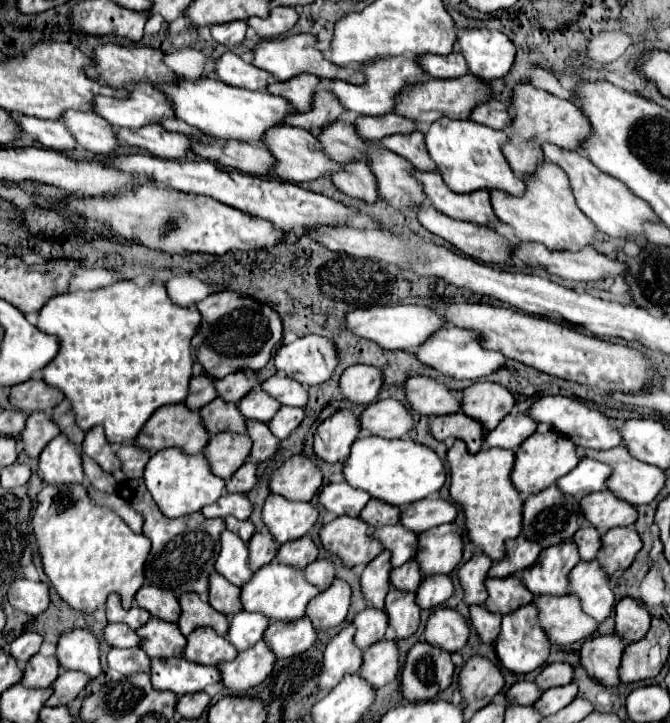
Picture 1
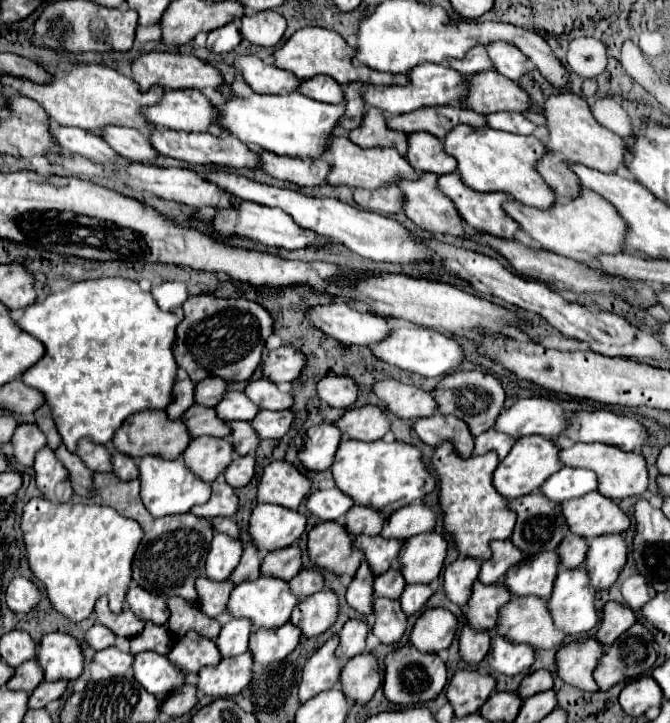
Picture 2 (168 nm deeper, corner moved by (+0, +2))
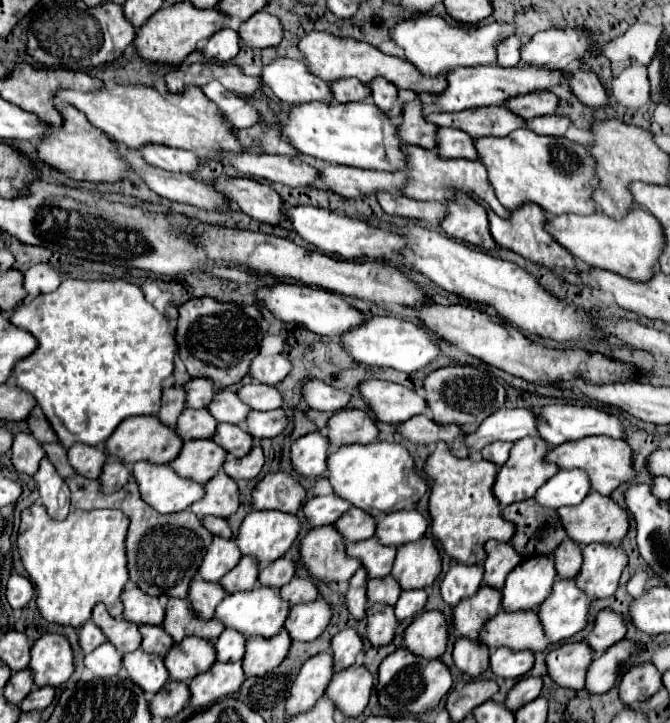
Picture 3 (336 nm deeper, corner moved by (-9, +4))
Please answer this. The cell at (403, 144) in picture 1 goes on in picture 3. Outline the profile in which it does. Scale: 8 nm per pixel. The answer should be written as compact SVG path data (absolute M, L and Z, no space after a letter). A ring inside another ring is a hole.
M440 128L438 130L438 154L444 158L466 158L476 160L478 152L474 146L474 138L466 132L460 132L456 128Z

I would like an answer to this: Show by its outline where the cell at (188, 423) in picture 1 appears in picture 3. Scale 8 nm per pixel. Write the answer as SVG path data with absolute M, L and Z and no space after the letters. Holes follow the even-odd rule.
M136 416L136 418L128 418L124 420L124 424L120 424L120 428L116 428L116 436L112 436L112 440L104 442L104 452L108 456L118 458L124 464L134 464L140 460L148 460L154 464L170 464L176 454L182 448L182 440L176 436L176 432L168 426L164 426L156 416Z

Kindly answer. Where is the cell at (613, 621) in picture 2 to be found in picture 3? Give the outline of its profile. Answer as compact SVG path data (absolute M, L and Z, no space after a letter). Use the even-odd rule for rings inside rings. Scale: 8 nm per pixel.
M602 610L594 618L592 632L584 638L584 642L588 642L588 646L598 656L606 648L610 648L612 644L620 642L624 638L624 634L626 634L626 622L624 622L624 618L618 616L612 610Z

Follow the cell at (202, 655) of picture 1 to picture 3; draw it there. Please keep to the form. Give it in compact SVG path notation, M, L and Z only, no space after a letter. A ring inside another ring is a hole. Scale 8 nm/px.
M188 636L180 644L174 644L164 656L164 664L170 672L170 680L192 680L194 676L206 672L216 662L216 652L212 642Z

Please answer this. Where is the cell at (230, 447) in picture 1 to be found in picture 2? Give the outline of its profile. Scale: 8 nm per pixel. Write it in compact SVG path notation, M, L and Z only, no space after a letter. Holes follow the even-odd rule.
M199 436L191 440L183 452L183 460L187 462L187 468L201 480L213 482L231 464L233 452L233 442L227 438Z

